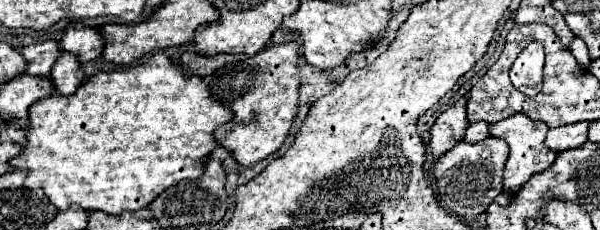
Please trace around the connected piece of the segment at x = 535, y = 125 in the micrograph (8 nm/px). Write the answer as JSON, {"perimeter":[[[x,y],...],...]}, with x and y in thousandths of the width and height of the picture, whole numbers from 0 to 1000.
{"perimeter":[[[855,496],[835,530],[825,530],[815,548],[815,574],[818,591],[825,600],[835,600],[848,626],[852,643],[852,670],[845,687],[845,713],[842,713],[842,748],[838,748],[838,817],[845,835],[858,835],[865,826],[865,809],[872,809],[872,791],[878,791],[885,774],[885,757],[898,757],[905,739],[912,739],[912,722],[918,722],[918,704],[925,704],[928,670],[912,652],[912,635],[905,626],[908,609],[908,583],[912,583],[912,548],[905,530],[892,530],[885,513],[878,513],[875,496]]]}

